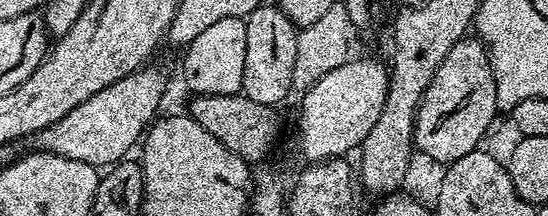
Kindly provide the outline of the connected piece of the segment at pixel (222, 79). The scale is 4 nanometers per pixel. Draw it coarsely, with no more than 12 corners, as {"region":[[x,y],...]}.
{"region":[[220,18],[185,45],[199,96],[239,94],[245,19]]}

